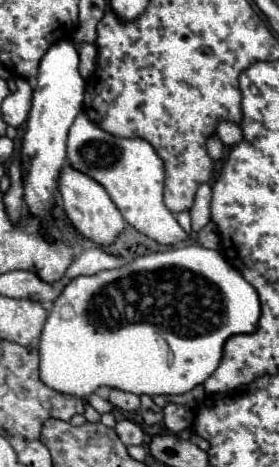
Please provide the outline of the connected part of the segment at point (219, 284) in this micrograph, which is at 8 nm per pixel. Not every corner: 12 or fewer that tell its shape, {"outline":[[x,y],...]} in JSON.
{"outline":[[220,251],[150,253],[72,279],[40,379],[182,395],[254,333]]}

